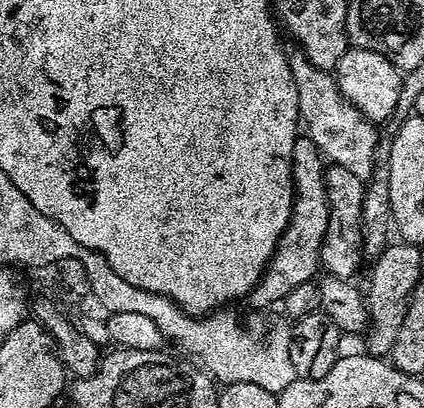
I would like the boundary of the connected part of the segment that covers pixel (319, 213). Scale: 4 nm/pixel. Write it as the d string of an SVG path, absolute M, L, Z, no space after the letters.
M299 137L295 139L292 145L292 161L294 162L294 204L292 205L292 217L288 221L288 225L284 229L284 233L280 237L280 241L276 245L274 255L270 258L270 263L266 267L266 272L262 275L261 281L255 285L254 290L248 296L248 303L254 307L270 307L273 305L281 304L284 297L288 297L288 293L292 293L292 289L296 289L296 285L304 285L311 282L319 274L320 264L322 261L322 242L324 241L324 233L328 229L328 217L330 216L330 206L328 205L328 193L326 192L326 167L324 166L324 158L321 152L318 151L311 139L307 137Z

